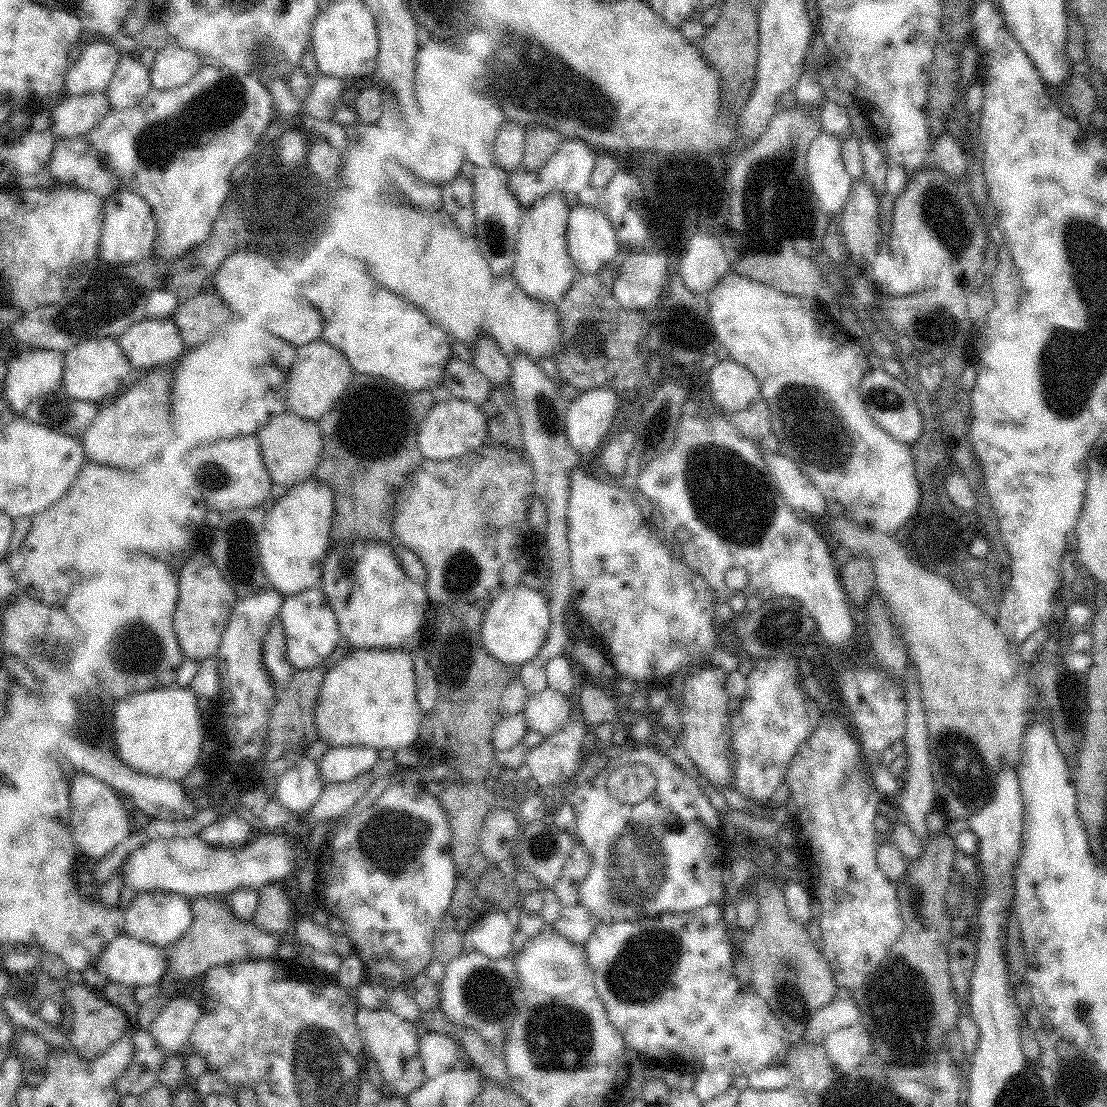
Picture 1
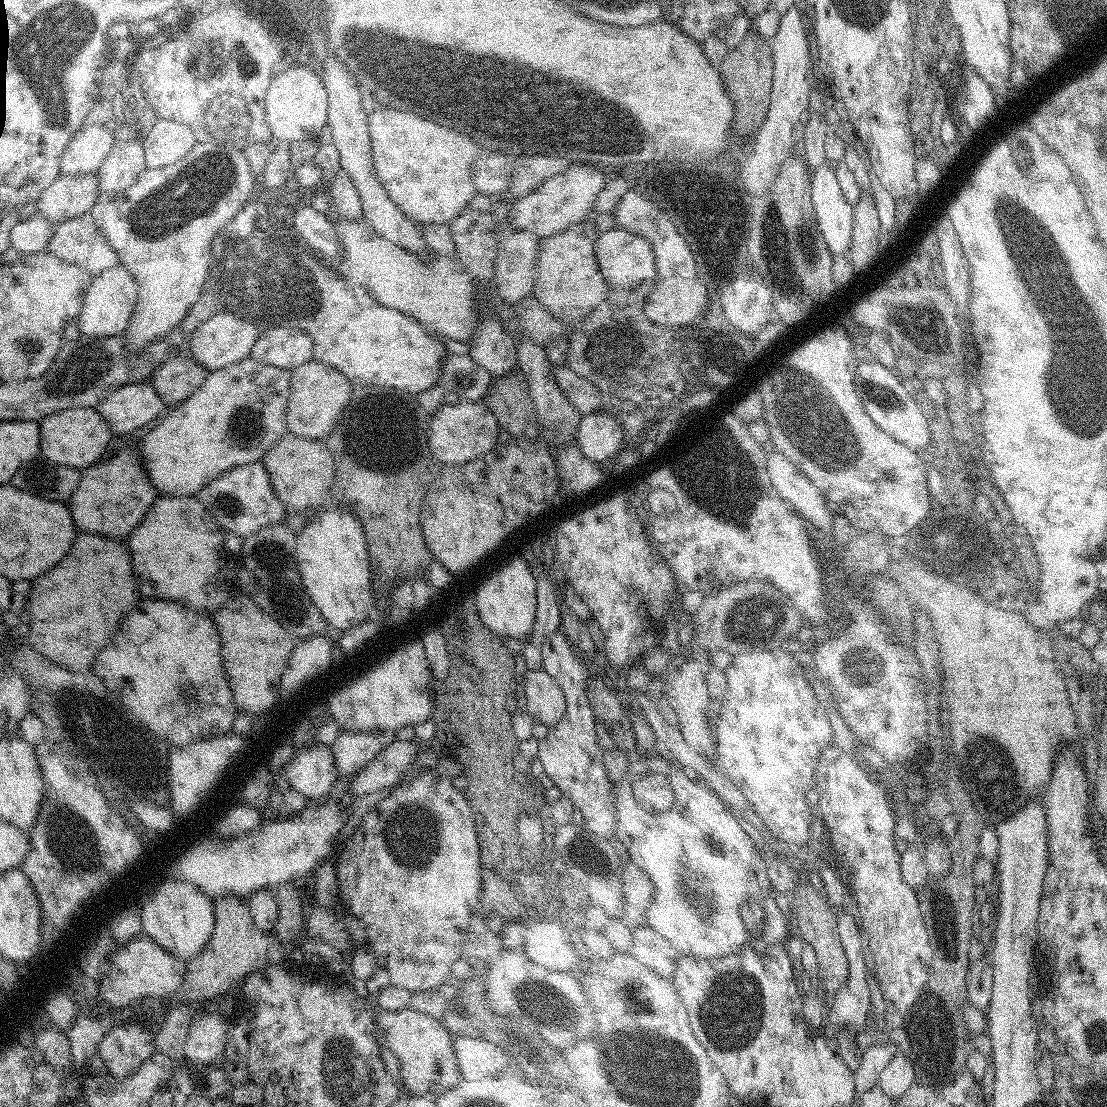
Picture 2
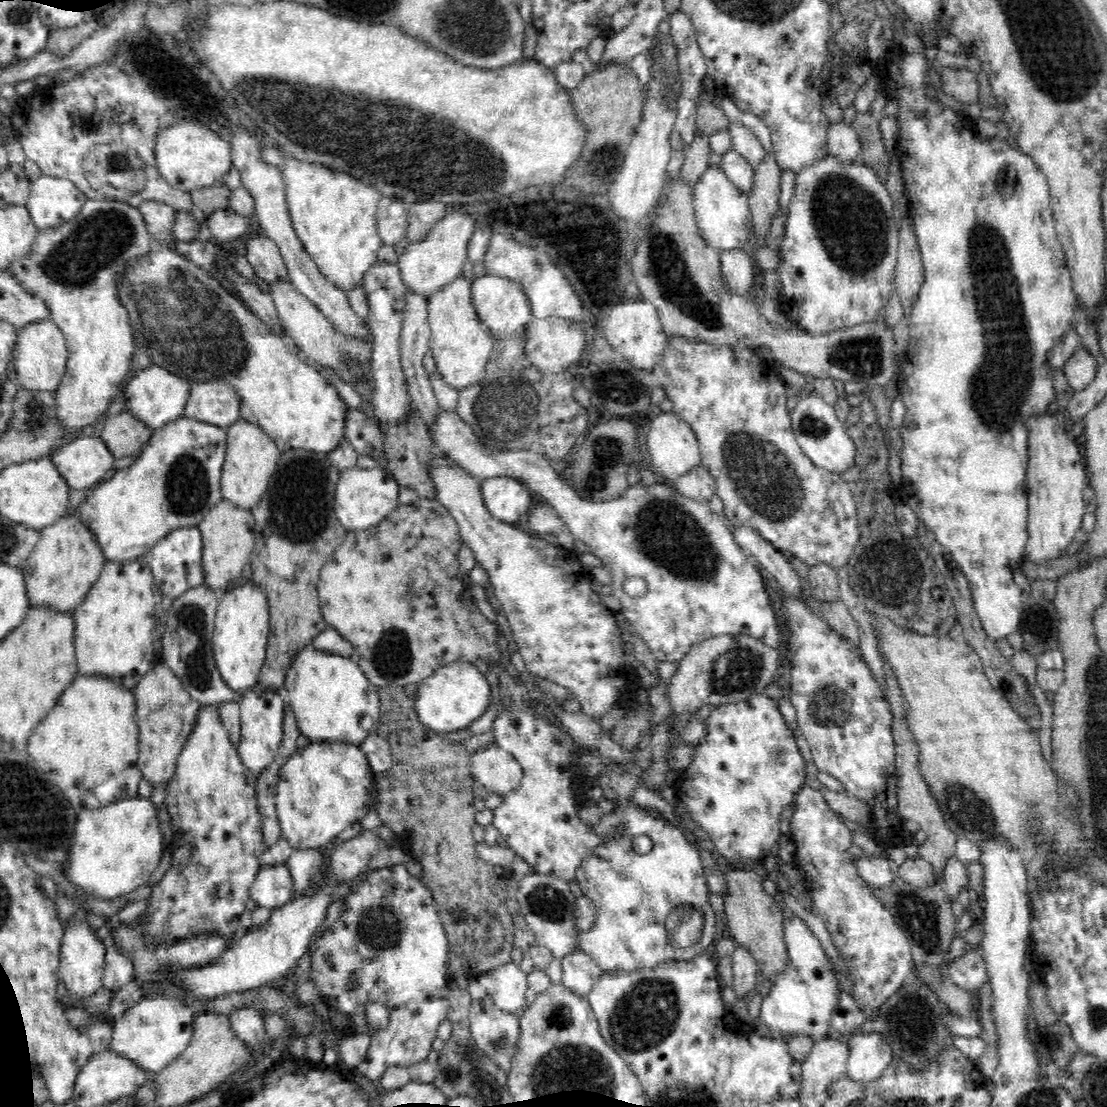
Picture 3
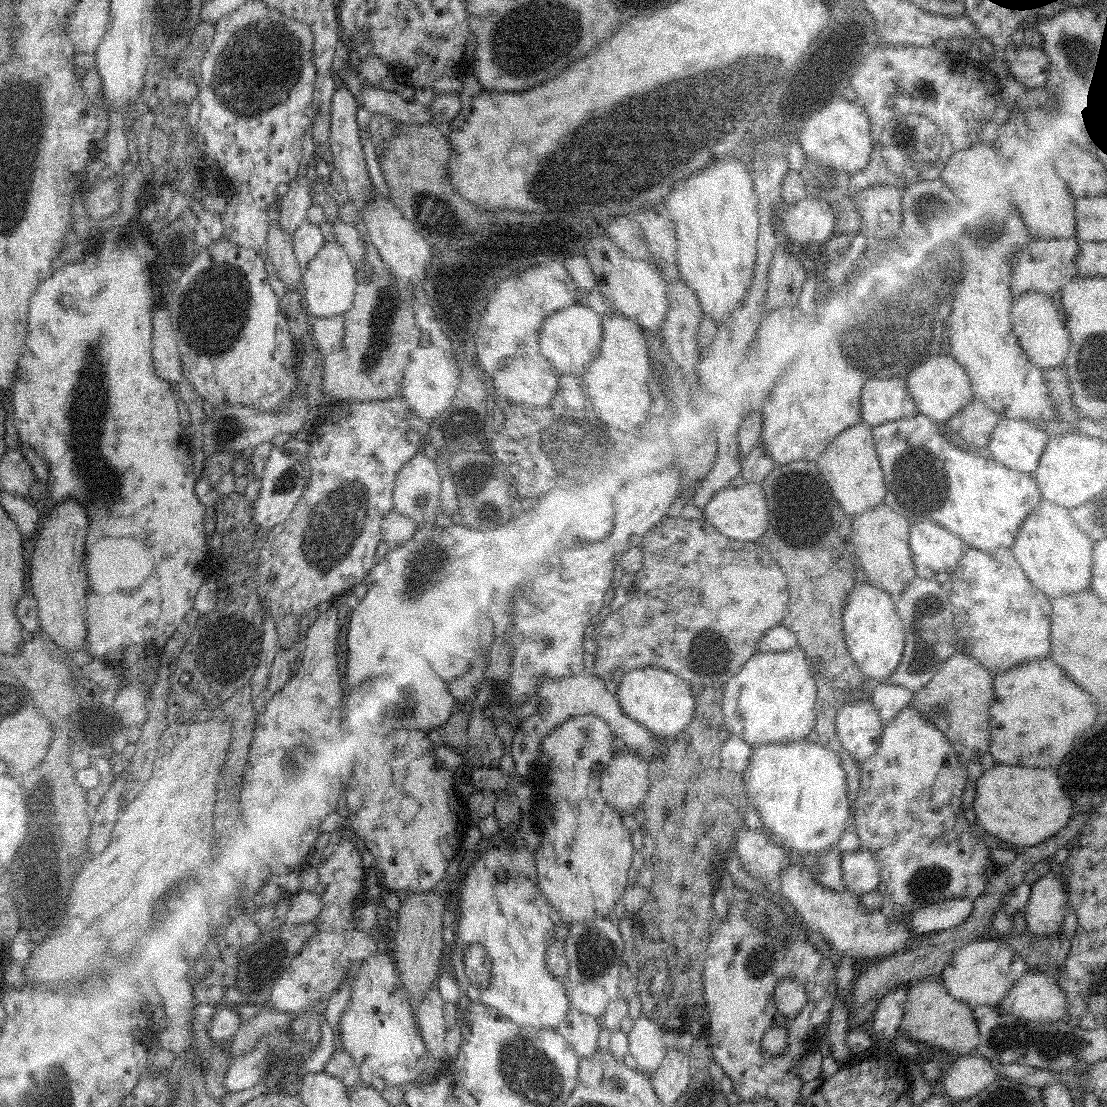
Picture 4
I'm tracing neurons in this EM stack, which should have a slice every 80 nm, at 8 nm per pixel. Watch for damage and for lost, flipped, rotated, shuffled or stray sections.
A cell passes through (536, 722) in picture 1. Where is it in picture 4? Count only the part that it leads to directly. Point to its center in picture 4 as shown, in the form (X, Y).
(626, 784)

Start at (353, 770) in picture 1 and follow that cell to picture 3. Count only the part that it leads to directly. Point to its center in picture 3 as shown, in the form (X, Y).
(302, 865)

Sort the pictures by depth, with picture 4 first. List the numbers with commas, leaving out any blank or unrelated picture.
4, 3, 2, 1

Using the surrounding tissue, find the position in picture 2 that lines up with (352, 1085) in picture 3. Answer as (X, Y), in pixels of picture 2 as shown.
(353, 1000)

